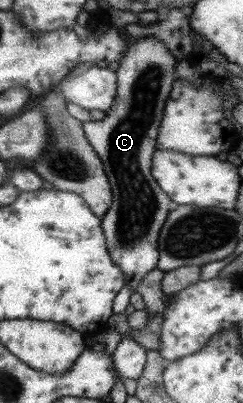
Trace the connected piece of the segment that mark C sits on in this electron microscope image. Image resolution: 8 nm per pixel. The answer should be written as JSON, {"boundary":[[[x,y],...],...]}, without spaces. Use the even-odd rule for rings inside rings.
{"boundary":[[[145,36],[139,39],[128,39],[127,48],[118,62],[115,71],[117,80],[117,90],[115,99],[109,111],[99,121],[87,121],[82,123],[83,135],[85,139],[101,161],[103,172],[111,187],[111,204],[107,212],[101,218],[101,232],[105,239],[105,247],[109,250],[109,256],[113,264],[117,265],[123,275],[125,284],[131,292],[136,292],[137,284],[141,277],[157,266],[158,250],[157,235],[165,222],[169,197],[159,188],[155,179],[151,176],[150,166],[155,152],[155,138],[157,136],[159,122],[163,116],[163,106],[165,100],[171,92],[171,82],[173,82],[173,64],[175,58],[163,42],[152,36]]]}

